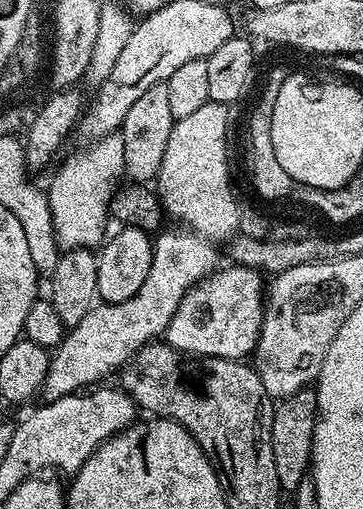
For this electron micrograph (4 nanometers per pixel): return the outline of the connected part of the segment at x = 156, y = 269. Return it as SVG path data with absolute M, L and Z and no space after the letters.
M209 101L202 104L202 108L198 108L198 112L193 112L191 116L173 121L170 140L166 140L166 156L162 156L162 168L154 179L154 189L160 197L163 213L169 219L177 218L188 231L180 235L161 233L155 239L150 272L146 280L142 280L142 288L138 288L138 292L134 292L130 300L93 306L90 312L86 312L86 316L82 316L82 320L78 320L76 326L65 333L68 335L61 340L56 351L51 351L48 360L42 391L44 402L53 402L67 394L95 387L103 383L100 381L107 374L115 375L142 347L157 341L163 335L174 312L178 312L178 304L182 304L182 296L186 296L189 288L217 269L216 250L211 246L211 242L227 243L239 231L242 207L240 202L236 203L232 186L228 183L228 110L229 107L223 102Z

